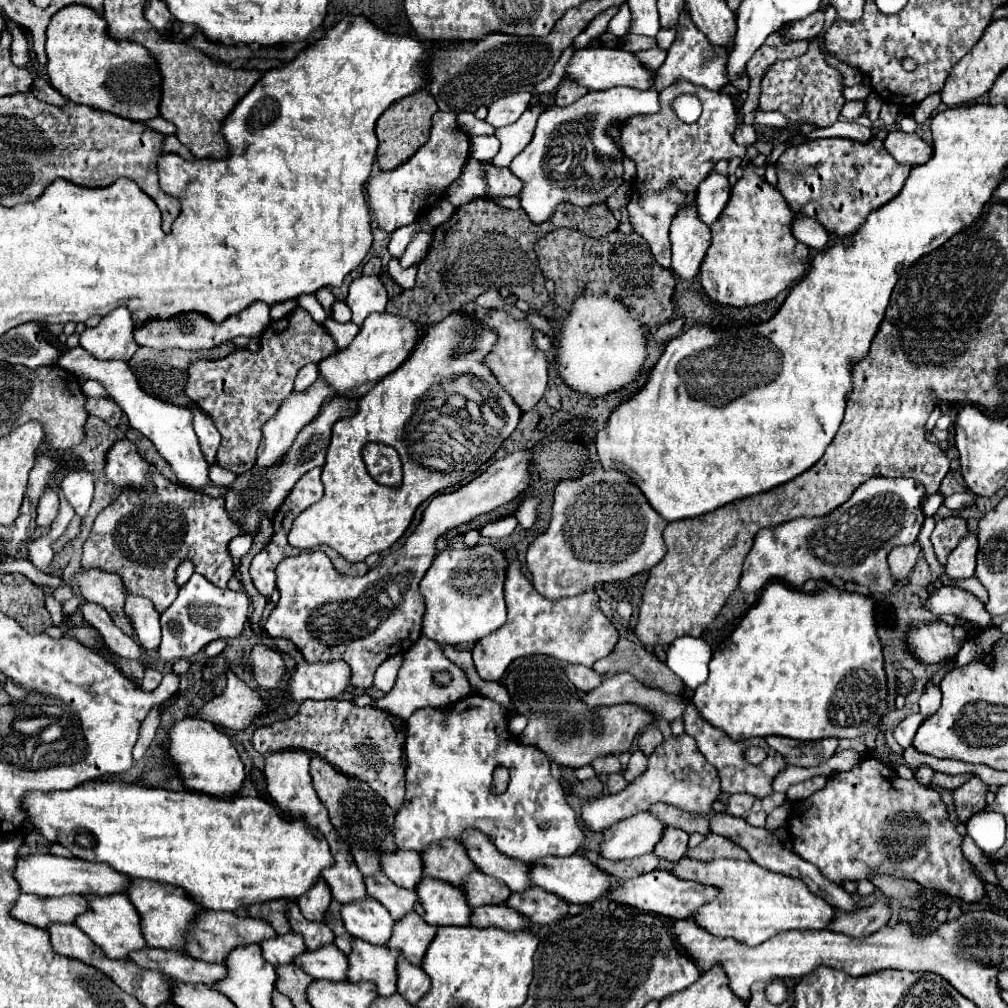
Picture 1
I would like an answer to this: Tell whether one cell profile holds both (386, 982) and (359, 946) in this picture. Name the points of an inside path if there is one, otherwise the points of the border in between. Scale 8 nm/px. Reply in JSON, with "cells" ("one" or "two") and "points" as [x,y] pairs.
{"cells":"one","points":[[384,971]]}

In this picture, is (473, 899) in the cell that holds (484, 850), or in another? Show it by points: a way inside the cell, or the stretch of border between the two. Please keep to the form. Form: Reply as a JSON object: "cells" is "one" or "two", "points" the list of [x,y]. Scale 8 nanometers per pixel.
{"cells":"two","points":[[477,870],[490,875],[494,879],[499,879],[502,883],[508,885],[513,892]]}

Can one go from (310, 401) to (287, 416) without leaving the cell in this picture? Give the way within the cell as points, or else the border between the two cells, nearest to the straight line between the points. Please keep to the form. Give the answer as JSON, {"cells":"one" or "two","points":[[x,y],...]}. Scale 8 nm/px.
{"cells":"one","points":[[300,414]]}

